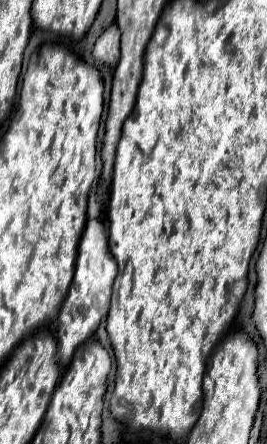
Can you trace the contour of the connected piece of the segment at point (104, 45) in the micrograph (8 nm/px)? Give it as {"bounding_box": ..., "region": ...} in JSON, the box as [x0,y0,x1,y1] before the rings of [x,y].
{"bounding_box":[92,25,120,67],"region":[[[110,25],[100,37],[98,41],[94,43],[94,49],[92,49],[92,55],[108,65],[108,67],[116,67],[118,65],[118,59],[120,59],[120,31],[116,25]]]}

